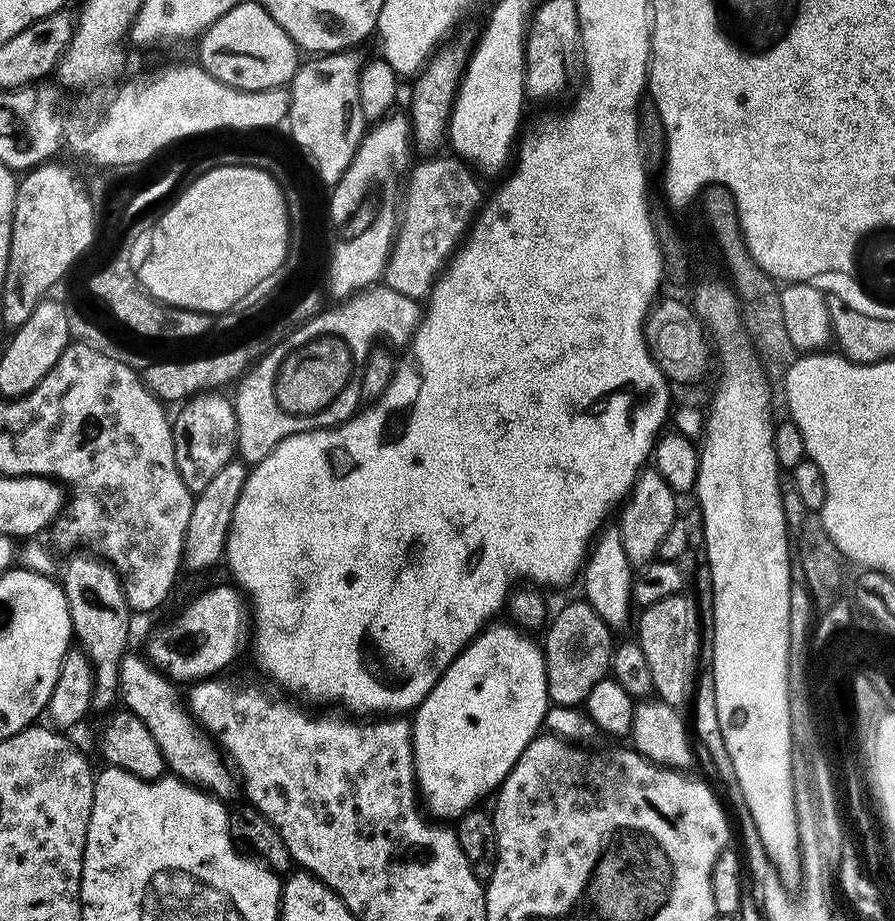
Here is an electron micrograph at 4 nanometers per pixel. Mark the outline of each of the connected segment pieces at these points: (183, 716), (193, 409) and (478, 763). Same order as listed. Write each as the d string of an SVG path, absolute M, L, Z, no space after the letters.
M125 654L120 663L118 696L122 704L124 700L123 707L146 722L146 730L154 734L154 742L158 742L162 750L167 771L173 776L179 776L187 784L196 785L221 802L234 799L236 792L238 796L237 777L226 763L221 749L214 743L213 737L192 719L192 713L182 703L181 693L180 696L176 693L177 685L143 655L132 655Z
M215 391L199 393L183 405L184 408L174 416L172 437L176 447L176 461L182 476L182 482L193 494L201 492L234 458L236 452L236 410L231 399Z
M505 622L493 623L491 626L485 627L480 635L475 636L470 641L464 651L456 655L450 662L450 666L442 674L442 678L438 678L438 682L434 686L434 690L430 690L430 694L426 694L426 698L414 710L411 717L412 725L412 753L416 759L416 786L418 789L419 799L422 801L423 807L426 809L429 817L435 818L440 822L455 822L464 815L465 812L473 811L477 807L476 804L483 796L491 797L493 793L499 789L500 784L506 778L506 774L510 774L510 770L514 766L514 762L518 762L518 758L522 754L522 750L526 750L526 746L530 746L530 742L545 727L550 701L548 698L548 687L546 686L546 666L544 665L544 653L541 645L531 640L527 631L521 630L511 623Z

